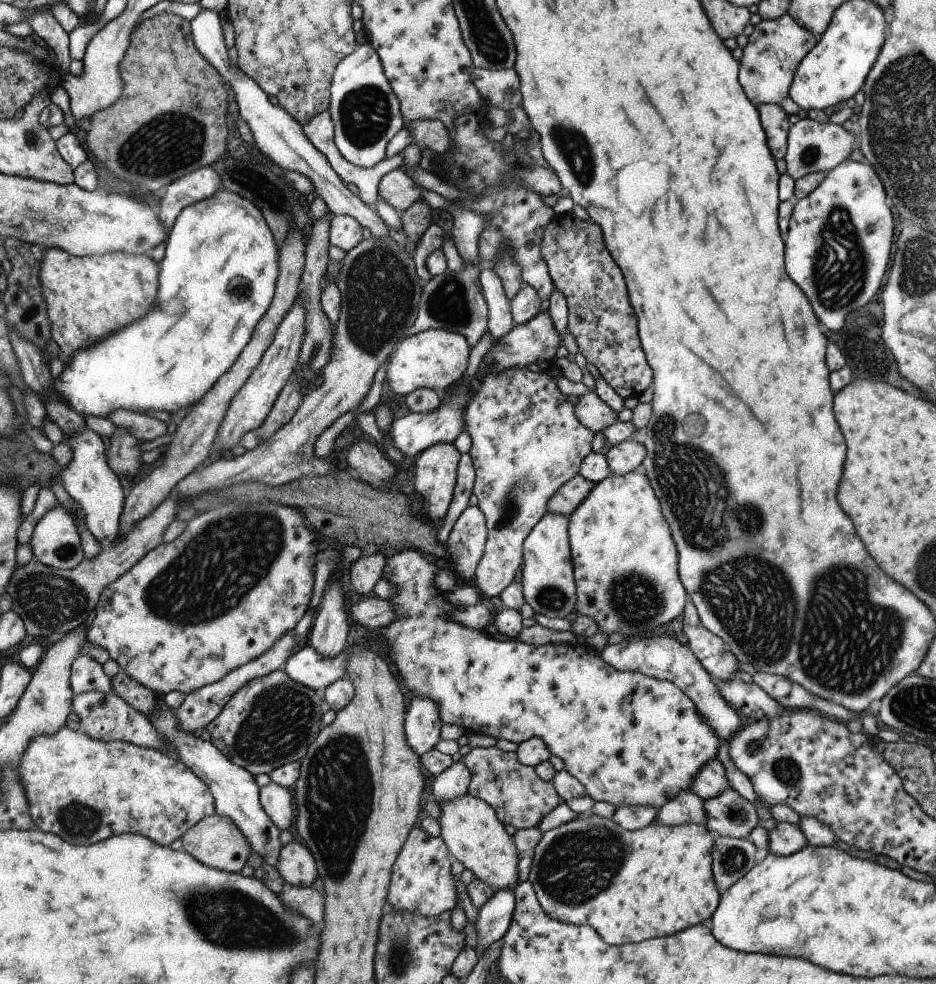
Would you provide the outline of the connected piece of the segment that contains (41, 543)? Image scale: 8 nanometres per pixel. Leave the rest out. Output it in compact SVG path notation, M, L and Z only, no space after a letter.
M56 503L42 516L34 529L30 546L34 561L55 569L74 570L84 560L83 540L80 539L74 518L76 514Z

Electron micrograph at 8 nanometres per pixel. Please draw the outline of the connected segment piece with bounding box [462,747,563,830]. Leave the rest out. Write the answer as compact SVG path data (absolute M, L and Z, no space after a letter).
M472 747L462 762L471 772L468 794L486 801L494 808L502 824L511 824L516 830L536 827L543 816L563 801L554 783L542 780L535 767L522 764L516 751Z

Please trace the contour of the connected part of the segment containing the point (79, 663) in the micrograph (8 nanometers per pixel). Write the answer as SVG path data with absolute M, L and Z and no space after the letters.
M78 655L71 666L70 682L77 695L88 691L112 693L111 679L92 655Z

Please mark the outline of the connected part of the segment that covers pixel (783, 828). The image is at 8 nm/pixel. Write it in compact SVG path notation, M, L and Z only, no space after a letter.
M777 822L774 828L767 832L767 837L765 854L790 856L808 845L801 828L789 822Z

